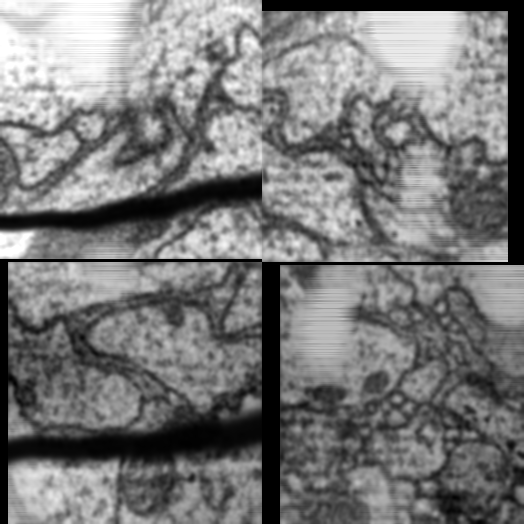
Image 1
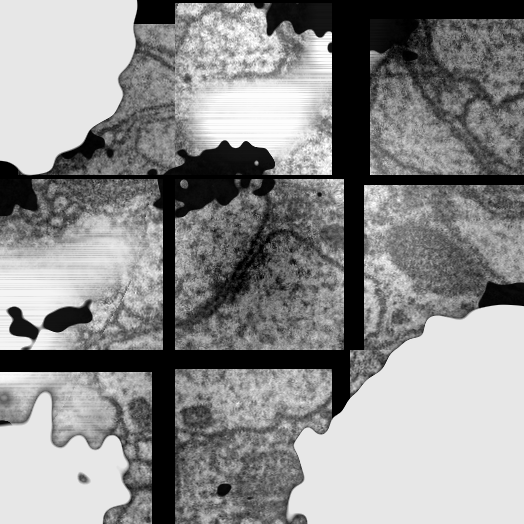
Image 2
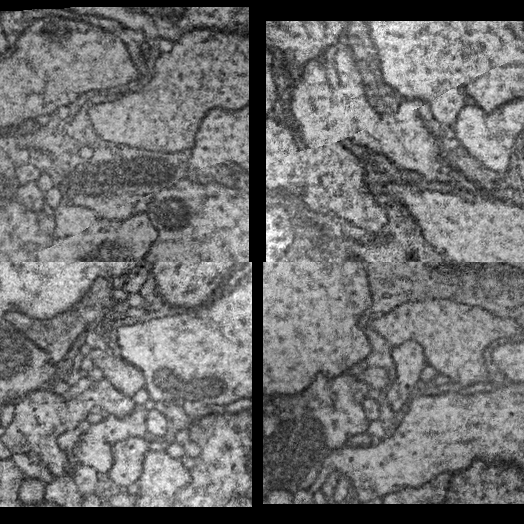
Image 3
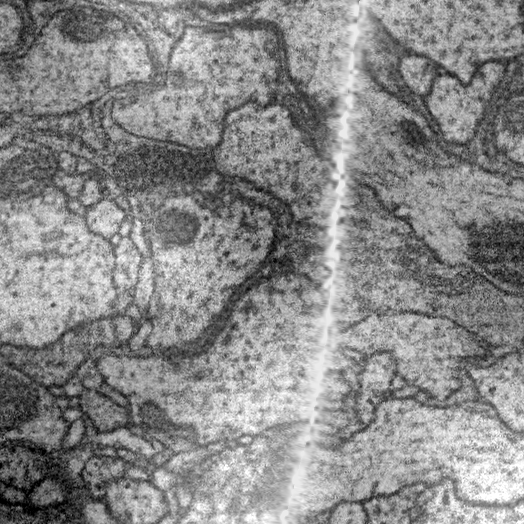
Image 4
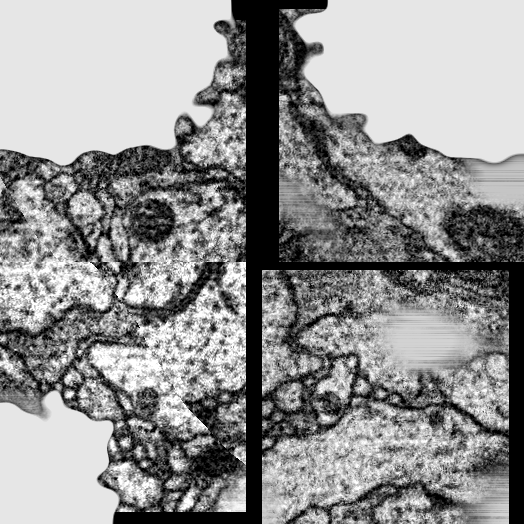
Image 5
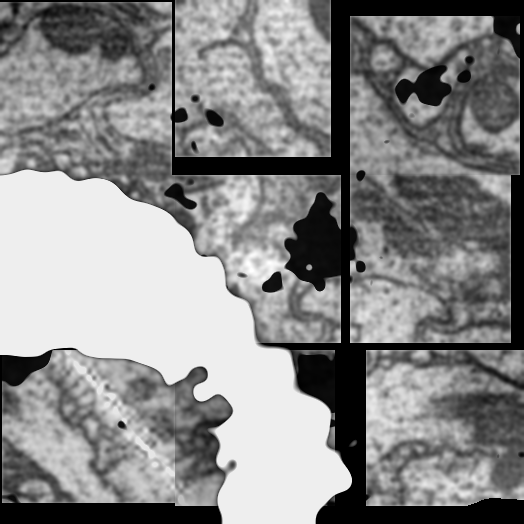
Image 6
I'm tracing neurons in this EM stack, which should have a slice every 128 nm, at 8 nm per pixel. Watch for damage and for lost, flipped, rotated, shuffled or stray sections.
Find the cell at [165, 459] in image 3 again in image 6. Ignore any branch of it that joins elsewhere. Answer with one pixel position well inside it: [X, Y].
[145, 492]

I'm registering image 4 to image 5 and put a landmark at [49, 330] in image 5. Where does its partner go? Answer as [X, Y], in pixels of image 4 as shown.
[51, 338]

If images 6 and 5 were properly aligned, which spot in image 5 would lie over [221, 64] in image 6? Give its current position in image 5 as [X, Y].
[222, 119]

